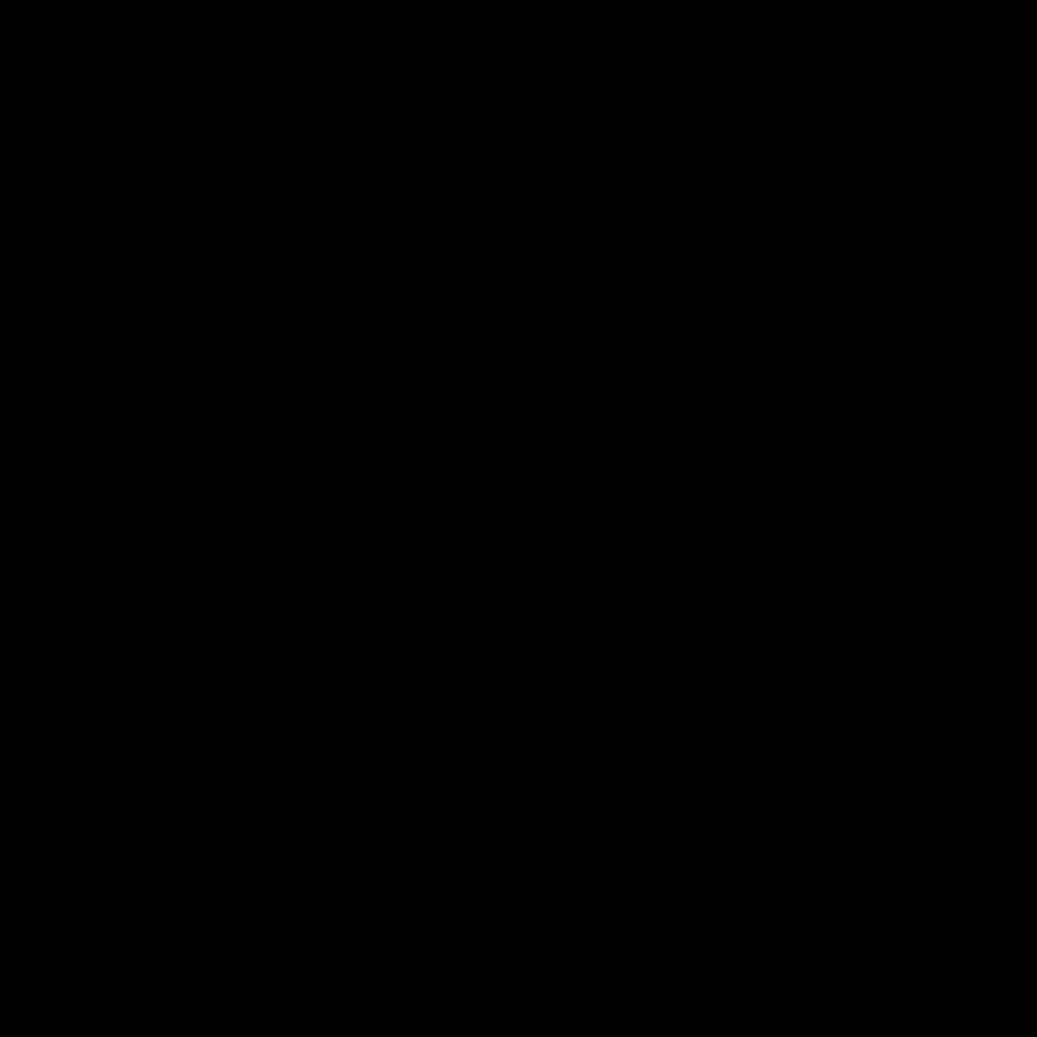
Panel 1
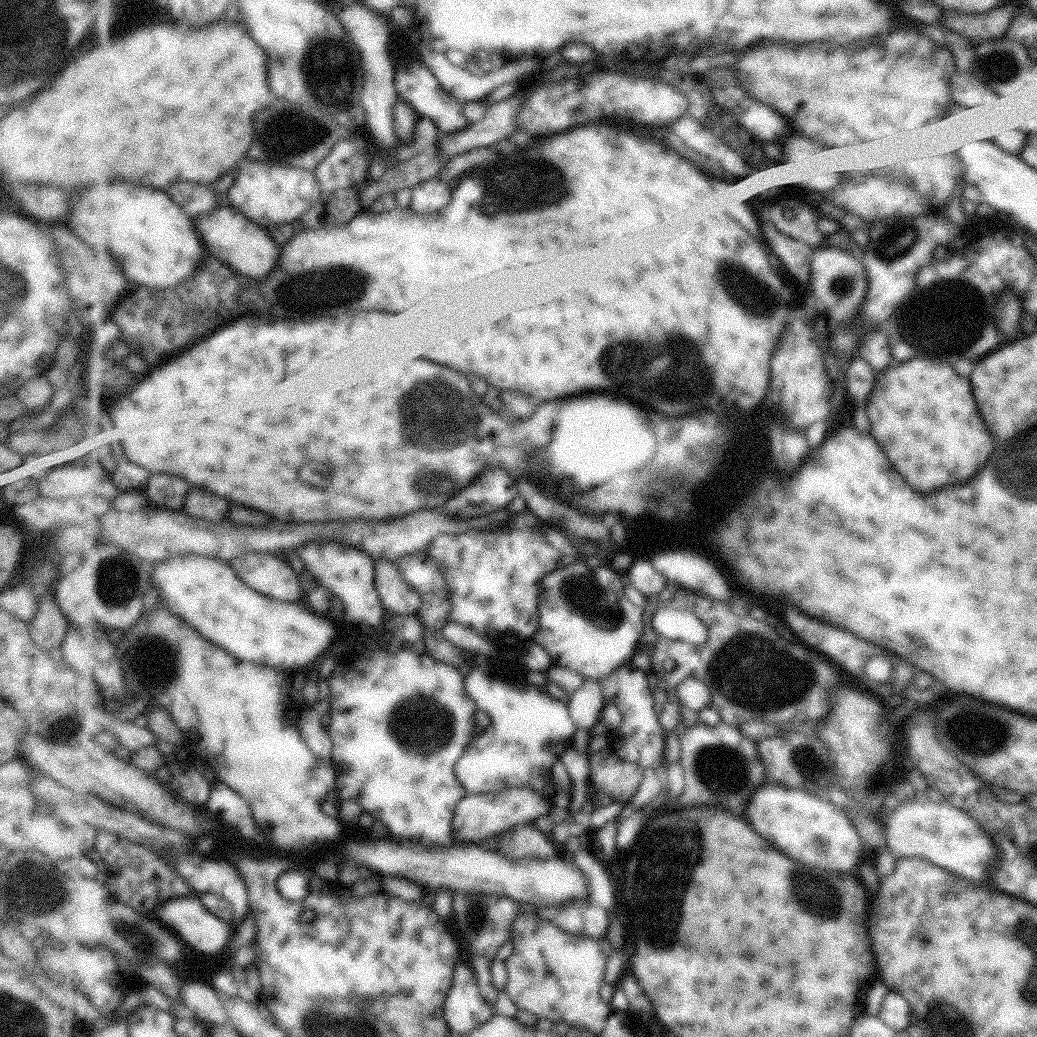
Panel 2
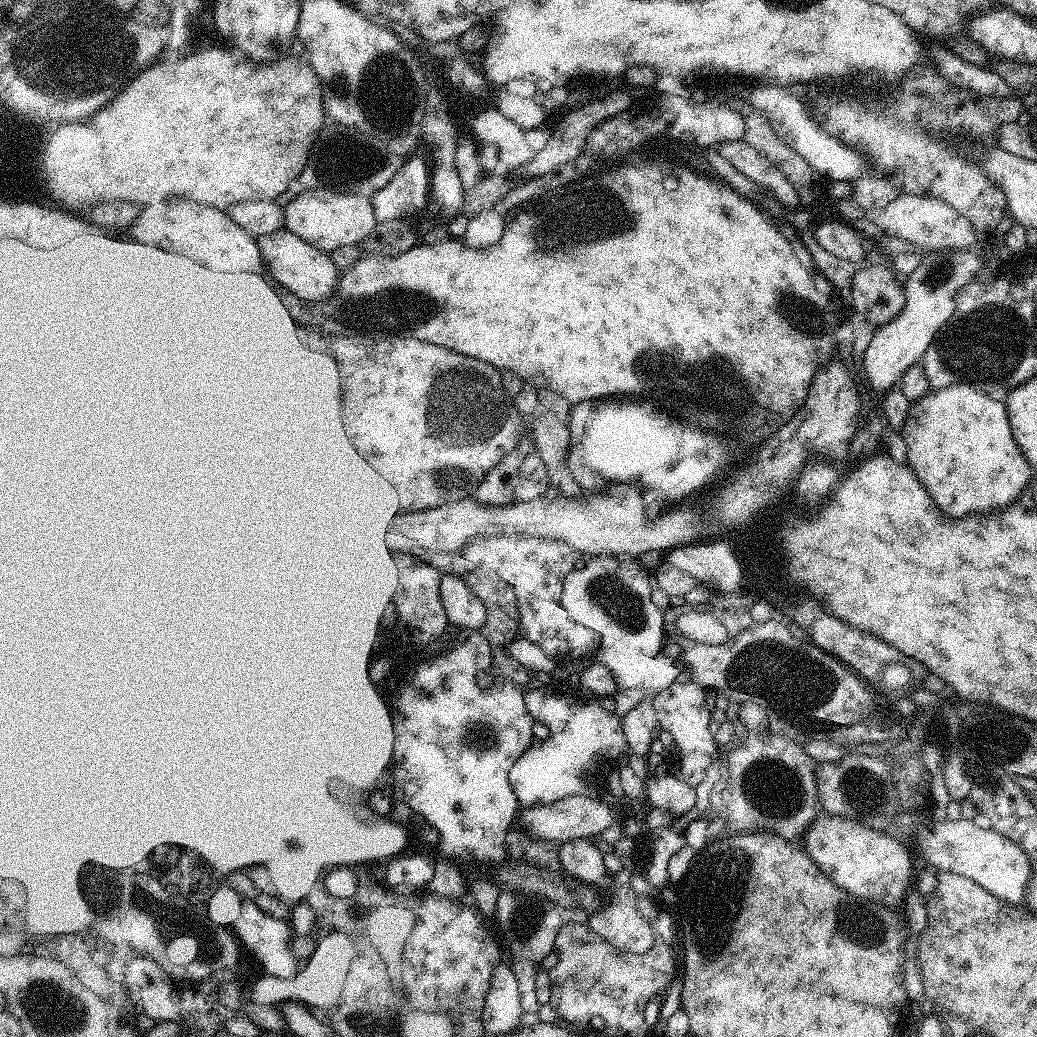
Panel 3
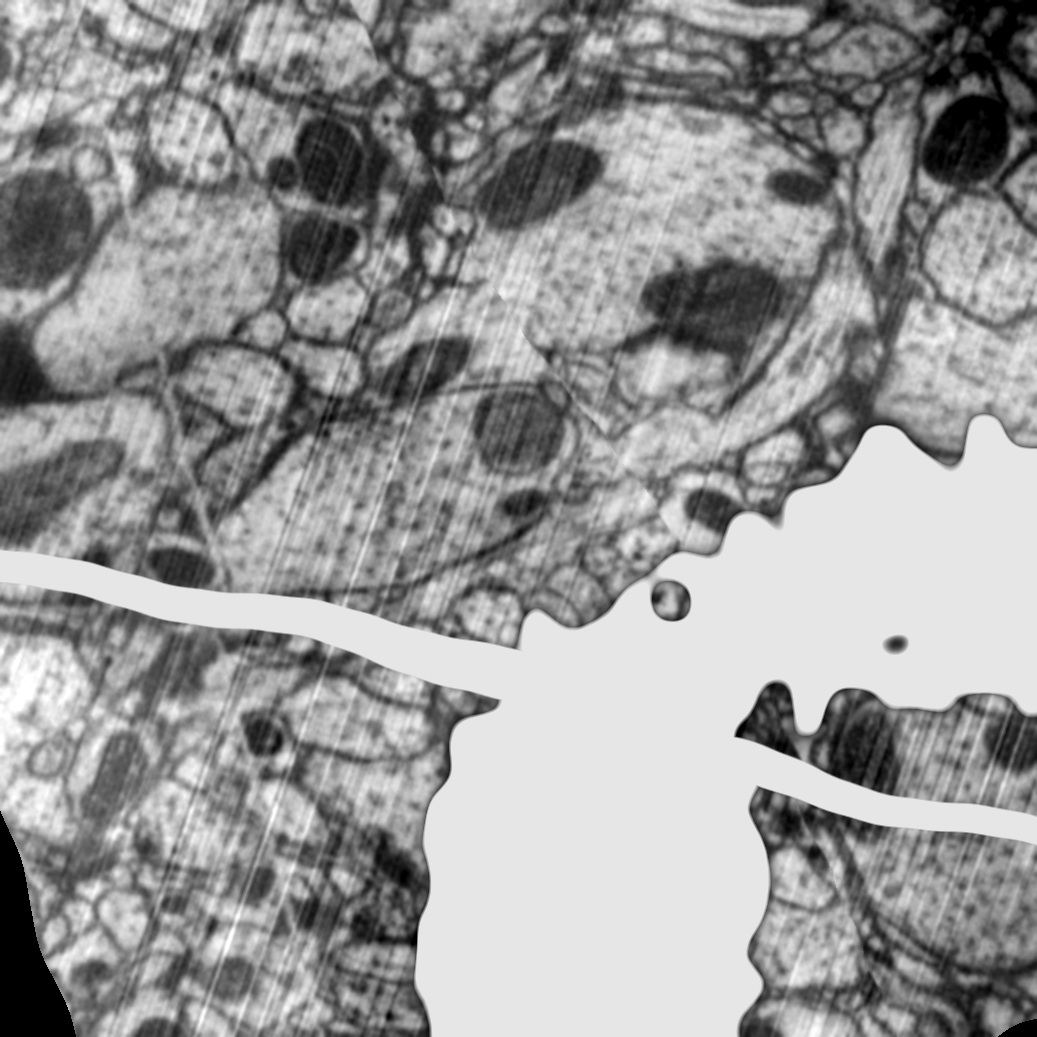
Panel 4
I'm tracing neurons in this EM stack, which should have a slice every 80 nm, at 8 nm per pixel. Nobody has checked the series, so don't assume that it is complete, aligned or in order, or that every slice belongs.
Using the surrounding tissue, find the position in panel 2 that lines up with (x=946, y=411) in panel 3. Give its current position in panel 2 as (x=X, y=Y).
(x=909, y=388)

